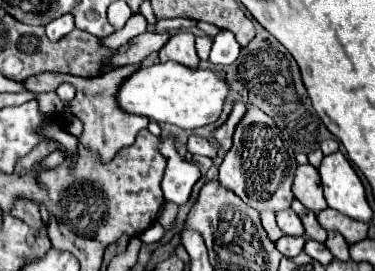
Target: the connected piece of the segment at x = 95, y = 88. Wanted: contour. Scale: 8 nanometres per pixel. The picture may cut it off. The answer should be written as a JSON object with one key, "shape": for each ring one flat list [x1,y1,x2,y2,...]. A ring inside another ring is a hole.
{"shape":[[126,65,126,67,118,67,112,69,100,77,92,77,92,79,84,79,76,75,62,75,62,73,40,73,24,80,27,90,35,93,47,92,47,87,55,86,60,83,70,83,76,87,76,97,70,101,72,113,84,123,84,131,78,137,78,141,88,149,94,151,98,155,98,159,102,163,112,161,114,155,122,149,128,147,136,141,136,135,148,127,148,119,146,117,138,117,138,115,130,115,118,109,116,101,114,101,114,93,118,89,118,85,138,69,138,65]]}

